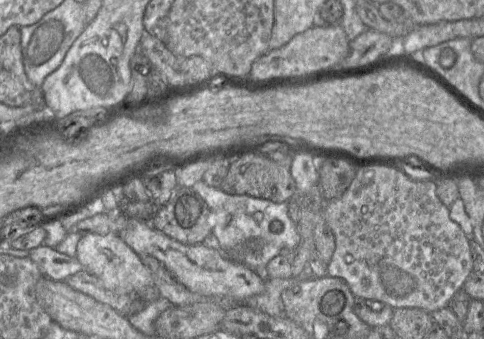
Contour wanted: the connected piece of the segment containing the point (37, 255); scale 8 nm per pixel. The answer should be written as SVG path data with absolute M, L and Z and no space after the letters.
M45 245L29 250L29 258L38 265L43 277L57 282L64 282L68 277L85 270L76 257Z

